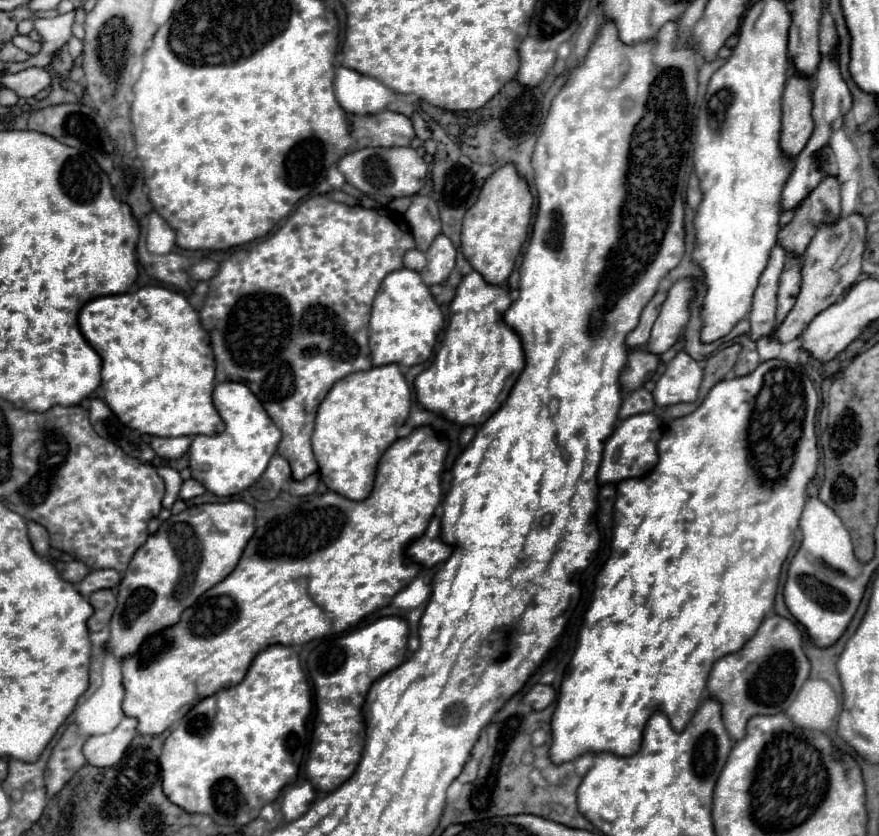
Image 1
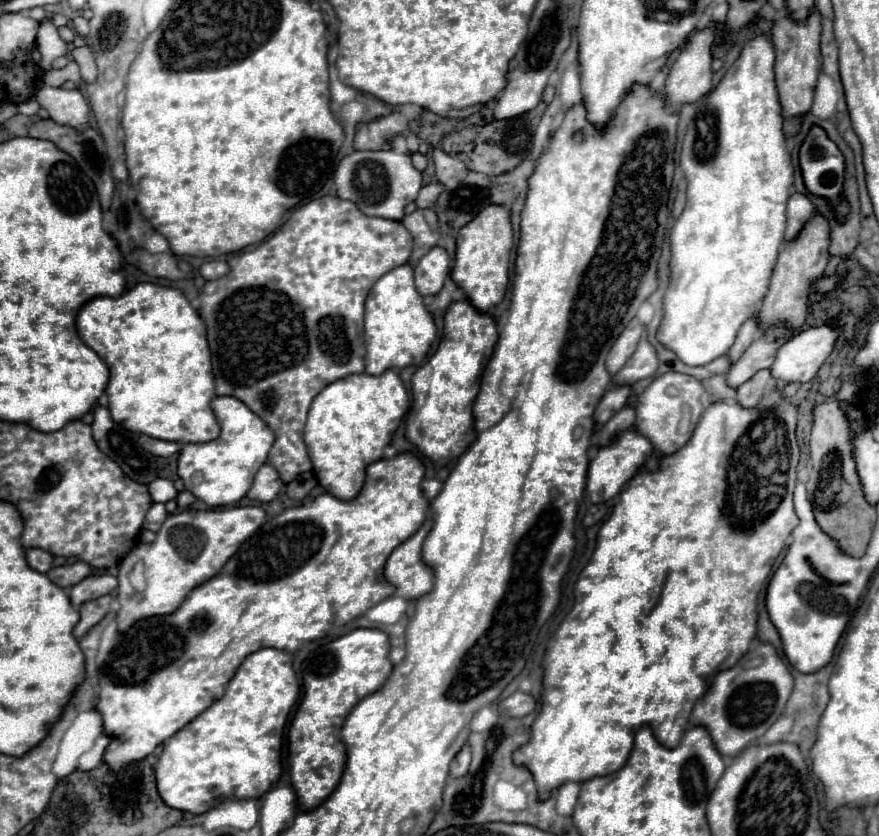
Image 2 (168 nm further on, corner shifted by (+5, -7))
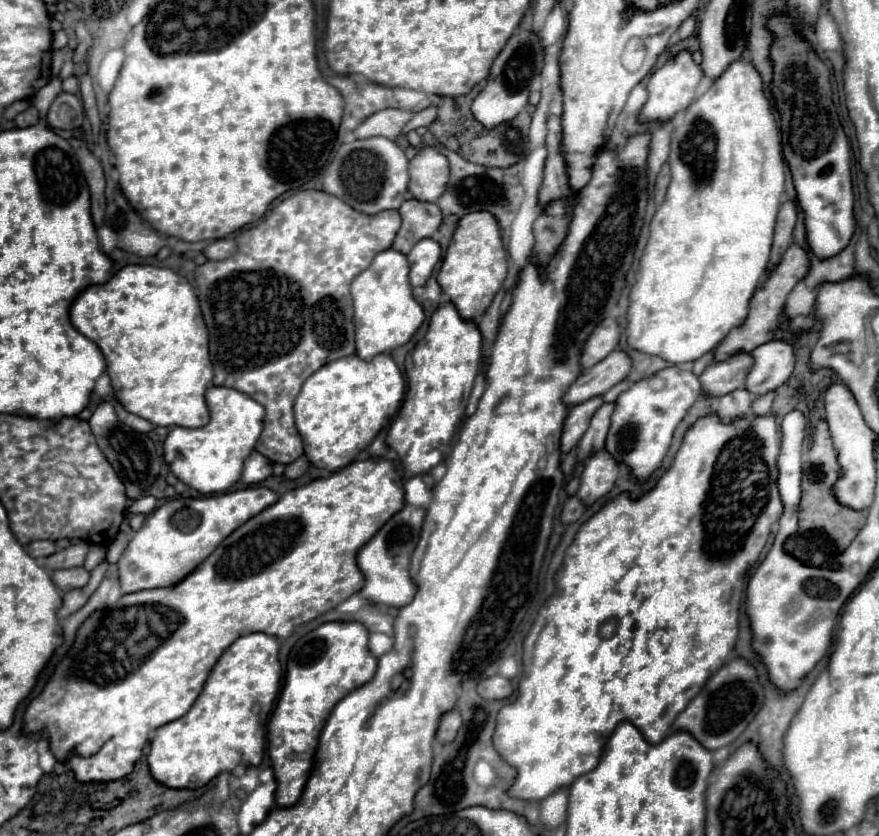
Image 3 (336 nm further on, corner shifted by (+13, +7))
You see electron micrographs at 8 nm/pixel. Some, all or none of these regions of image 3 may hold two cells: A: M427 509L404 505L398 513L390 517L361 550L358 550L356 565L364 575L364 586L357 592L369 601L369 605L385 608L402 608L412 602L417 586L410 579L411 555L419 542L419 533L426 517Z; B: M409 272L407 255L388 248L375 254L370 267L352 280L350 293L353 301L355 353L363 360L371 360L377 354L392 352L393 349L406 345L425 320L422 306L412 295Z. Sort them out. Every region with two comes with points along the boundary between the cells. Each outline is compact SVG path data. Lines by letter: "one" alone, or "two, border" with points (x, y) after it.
A: one
B: one

